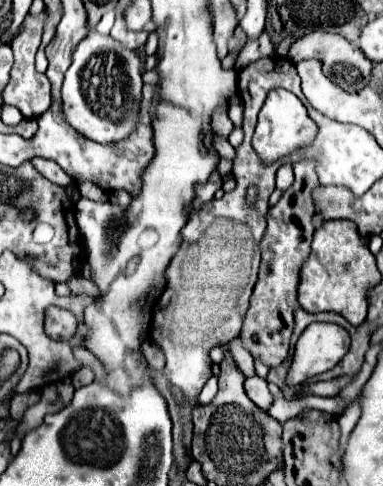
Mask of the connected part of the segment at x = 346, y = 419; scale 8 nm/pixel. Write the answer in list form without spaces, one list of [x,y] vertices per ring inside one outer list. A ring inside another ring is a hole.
[[[358,399],[338,417],[338,425],[340,425],[340,435],[350,435],[356,421],[360,417],[360,405],[358,405]]]

